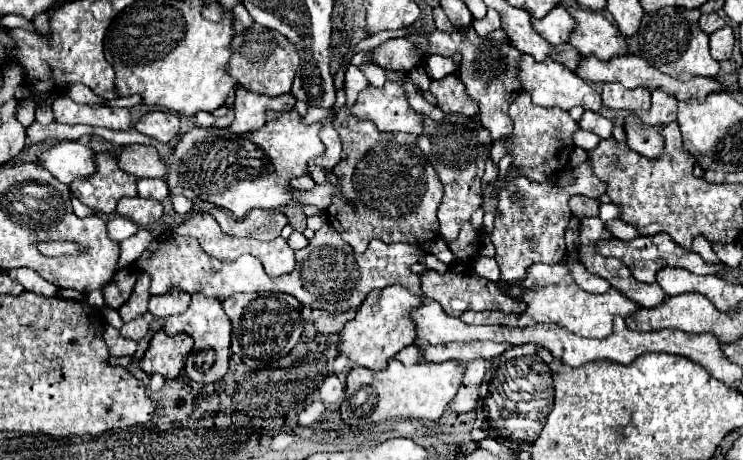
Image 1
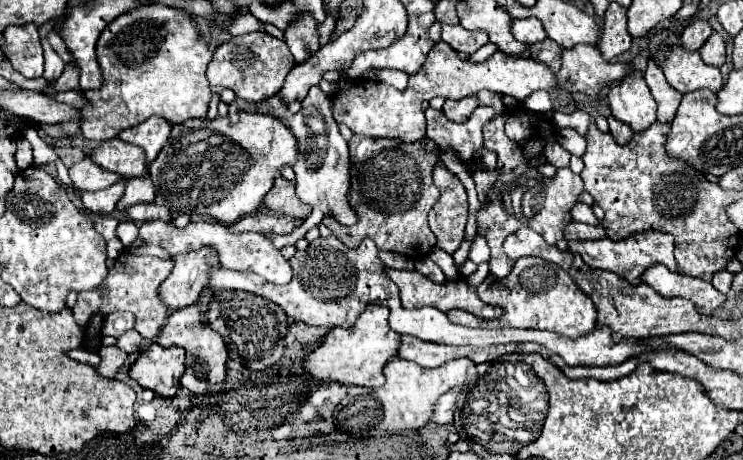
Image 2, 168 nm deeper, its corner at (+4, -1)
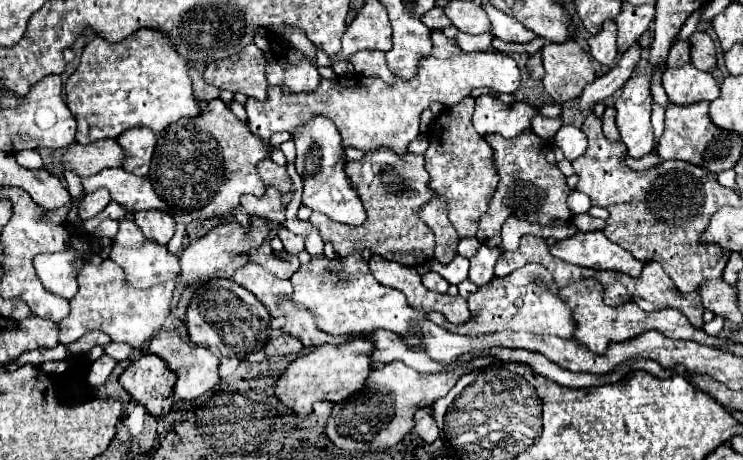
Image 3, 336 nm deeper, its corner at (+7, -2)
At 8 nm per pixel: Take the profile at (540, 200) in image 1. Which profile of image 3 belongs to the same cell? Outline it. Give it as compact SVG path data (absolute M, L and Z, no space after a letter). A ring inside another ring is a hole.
M532 129L512 139L505 139L499 133L487 134L487 144L493 148L493 164L499 174L497 190L489 202L489 210L479 220L477 240L489 248L501 248L501 226L509 216L527 220L539 226L563 226L571 220L567 208L567 196L573 188L567 186L567 178L555 164L547 164L545 154L549 146Z

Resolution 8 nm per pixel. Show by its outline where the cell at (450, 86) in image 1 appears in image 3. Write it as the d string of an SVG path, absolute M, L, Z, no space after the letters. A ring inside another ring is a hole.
M467 96L461 104L445 108L433 120L433 142L425 156L425 168L431 176L431 188L435 194L443 194L449 204L449 220L455 224L459 236L475 236L479 216L487 210L489 200L499 182L493 166L493 148L479 136L471 124L473 98Z

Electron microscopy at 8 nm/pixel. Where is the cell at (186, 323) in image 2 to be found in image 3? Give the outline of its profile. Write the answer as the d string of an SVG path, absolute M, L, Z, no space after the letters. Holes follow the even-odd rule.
M161 330L161 332L157 332L153 336L151 344L149 344L149 352L155 352L157 356L161 356L169 364L169 368L177 372L179 380L177 380L173 390L183 400L195 400L195 398L199 398L201 394L211 390L219 382L219 374L217 374L219 356L207 346L197 346L197 344L193 346L189 342L189 338L183 338L175 330Z

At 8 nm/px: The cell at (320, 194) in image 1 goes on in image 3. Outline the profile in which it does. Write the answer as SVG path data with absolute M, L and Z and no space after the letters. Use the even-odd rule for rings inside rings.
M267 186L267 192L265 196L261 198L255 198L255 196L243 196L241 202L247 198L247 214L251 216L259 216L259 218L265 218L269 222L279 222L283 224L285 222L285 204L283 204L283 194L273 188L273 186Z

